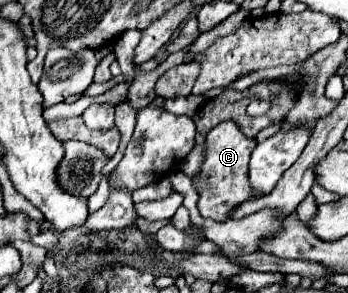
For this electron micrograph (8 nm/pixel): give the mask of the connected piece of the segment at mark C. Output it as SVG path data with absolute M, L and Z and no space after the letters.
M225 121L205 137L205 159L199 167L199 175L207 177L207 183L199 189L197 209L201 217L209 217L213 221L227 221L231 211L247 199L253 199L255 193L249 185L249 155L255 149L255 139L241 135L237 125Z

